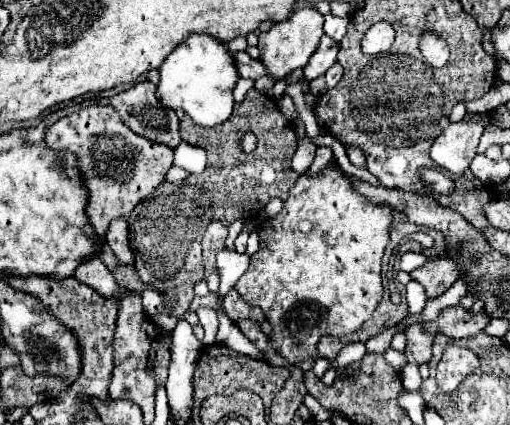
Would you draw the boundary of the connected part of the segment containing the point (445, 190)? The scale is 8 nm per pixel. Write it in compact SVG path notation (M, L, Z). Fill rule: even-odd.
M425 170L425 182L441 194L451 194L455 190L455 182L447 174L437 170Z

